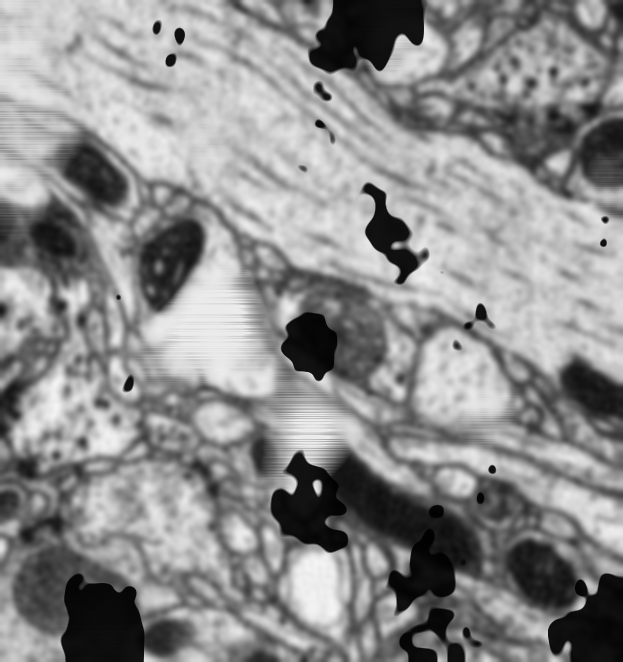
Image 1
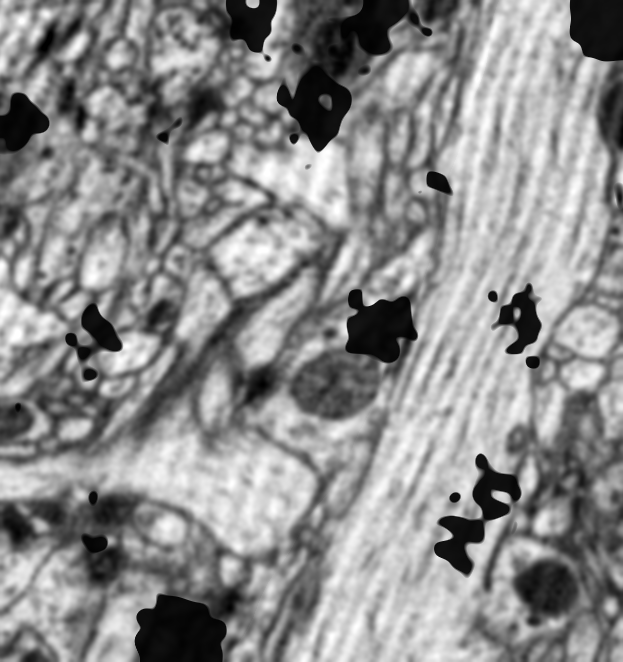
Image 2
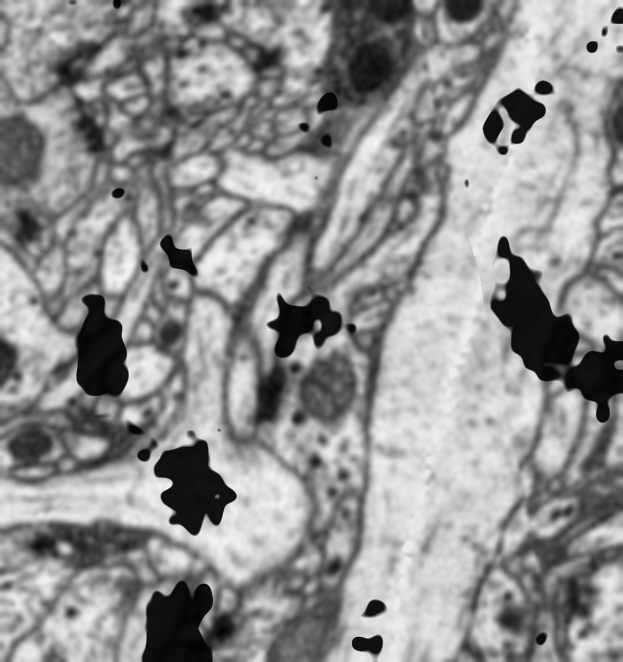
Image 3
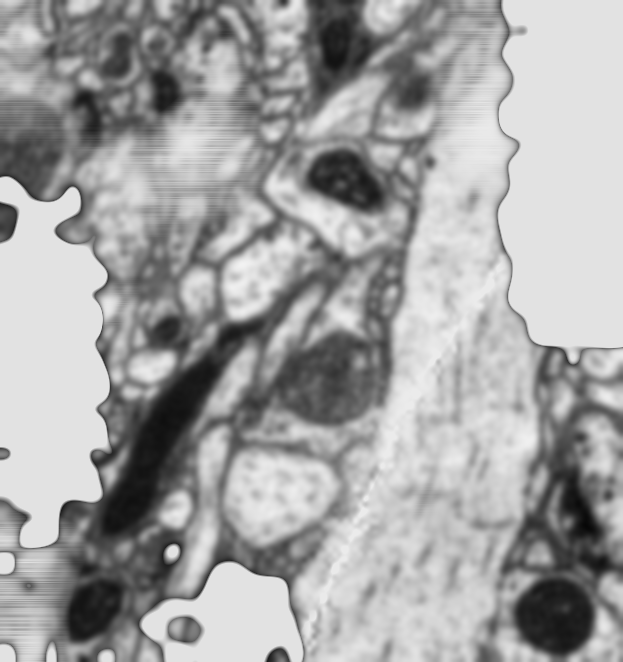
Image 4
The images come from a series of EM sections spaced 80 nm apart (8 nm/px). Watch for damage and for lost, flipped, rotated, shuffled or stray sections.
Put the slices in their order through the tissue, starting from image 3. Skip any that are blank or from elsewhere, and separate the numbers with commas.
3, 2, 4, 1

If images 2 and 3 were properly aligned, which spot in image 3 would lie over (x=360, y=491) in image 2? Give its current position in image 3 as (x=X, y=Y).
(x=358, y=536)

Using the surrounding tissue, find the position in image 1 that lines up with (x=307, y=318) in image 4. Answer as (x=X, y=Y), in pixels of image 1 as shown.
(x=278, y=336)

